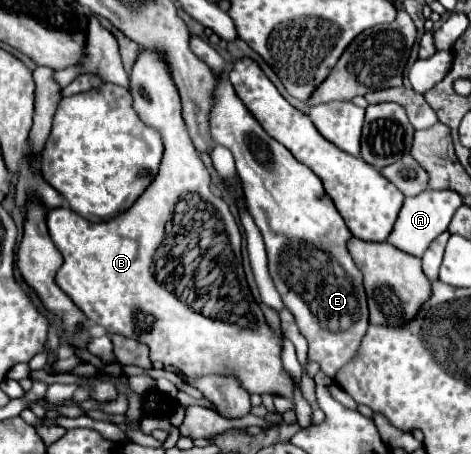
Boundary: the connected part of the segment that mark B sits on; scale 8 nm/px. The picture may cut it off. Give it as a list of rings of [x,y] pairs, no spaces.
[[[140,49],[138,59],[130,71],[130,95],[132,95],[132,105],[136,113],[140,115],[140,119],[146,125],[152,125],[162,133],[164,157],[160,163],[158,177],[150,183],[150,189],[146,189],[146,193],[142,193],[142,197],[138,197],[138,201],[126,213],[120,213],[102,223],[90,223],[68,207],[58,207],[58,209],[48,211],[50,237],[54,245],[58,247],[58,251],[64,255],[64,265],[56,273],[56,283],[78,305],[78,309],[86,313],[88,319],[94,319],[98,325],[102,325],[110,333],[118,333],[118,335],[124,335],[124,337],[130,337],[148,345],[152,363],[162,361],[164,365],[176,365],[188,377],[200,377],[208,373],[234,373],[248,393],[258,393],[258,395],[268,393],[268,395],[282,395],[286,399],[292,399],[296,393],[296,385],[292,377],[286,373],[286,369],[282,367],[284,331],[274,329],[266,323],[264,313],[260,305],[254,301],[250,287],[246,283],[242,261],[238,261],[238,269],[234,269],[234,273],[238,273],[238,285],[242,285],[242,293],[238,293],[242,301],[238,301],[238,315],[234,315],[232,325],[226,325],[226,321],[218,321],[218,317],[202,315],[200,311],[180,301],[174,293],[170,293],[166,287],[162,287],[156,281],[152,273],[154,253],[164,239],[164,225],[166,221],[170,221],[170,213],[174,213],[174,205],[178,203],[180,197],[184,197],[186,193],[198,193],[202,201],[212,205],[210,209],[214,209],[214,217],[218,217],[218,221],[222,221],[226,229],[238,229],[238,225],[228,205],[222,199],[214,197],[210,191],[210,173],[204,167],[202,159],[198,157],[188,137],[188,129],[182,119],[180,95],[168,71],[168,61],[160,51]]]

